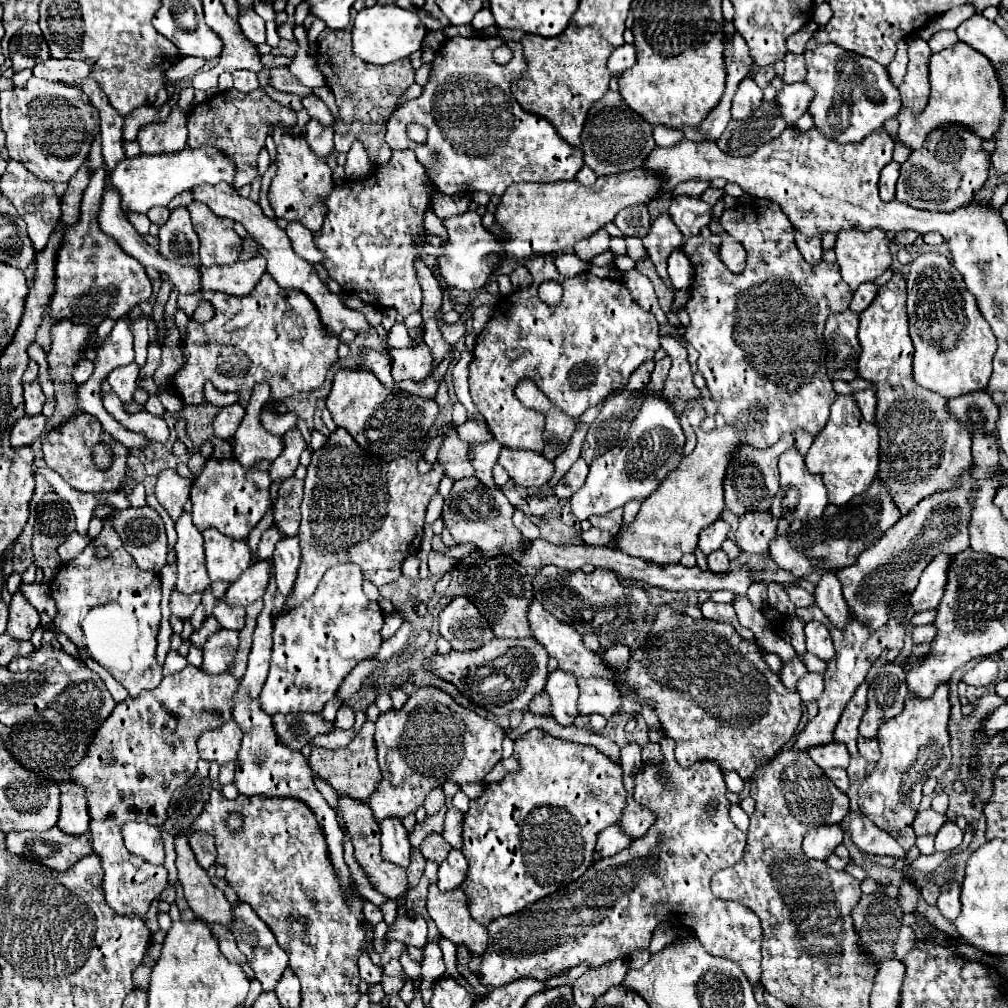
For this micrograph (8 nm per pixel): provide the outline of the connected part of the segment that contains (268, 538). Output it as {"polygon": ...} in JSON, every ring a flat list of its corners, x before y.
{"polygon":[[271,526,269,530,263,532,261,536,261,542,259,542,259,558,261,560,267,560,273,556,273,550,275,550,275,544,281,540,281,534,277,530,277,526]]}

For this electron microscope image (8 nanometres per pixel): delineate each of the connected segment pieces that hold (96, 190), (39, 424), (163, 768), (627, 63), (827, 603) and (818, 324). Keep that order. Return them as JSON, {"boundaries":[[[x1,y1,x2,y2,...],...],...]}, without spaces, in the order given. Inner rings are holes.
{"boundaries":[[[101,166,90,178,81,202,81,218,77,224,67,226,63,242,57,250,55,264,55,292,49,300,49,316,53,322,69,320,73,324,99,324,103,318,121,318,139,302,149,300,151,282,139,260,125,254,121,246,97,226,100,201,106,178]],[[43,414,33,416,33,418,29,418,29,416,19,418,11,428,11,446,13,448,31,446,43,434,45,422,47,422,47,418]],[[185,666,181,672,173,674,173,676,165,676,159,684,159,688,155,688,155,692,141,692,135,700,127,698,123,702,119,702,115,706,115,710,111,712,111,716,99,726,95,738,91,740,89,748,87,748,87,754,83,756,83,760,71,770,71,782,77,784,77,786,83,786,85,792,87,792,87,810,89,810,89,832,91,832,91,838,93,838,93,852,101,858,101,866,103,866,103,894,105,894,105,902,119,914,137,914,141,918,145,918,147,910,149,910,149,904,153,900,159,898,159,894,165,890,167,886,167,868,165,866,155,866,155,864,149,864,145,862,143,858,131,854,125,846,123,846,123,836,121,836,121,828,123,824,135,820,135,822,145,822,145,824,151,824,151,826,161,826,165,820,167,820,167,808,169,808,169,802,171,802,171,796,173,792,183,786,195,772,197,772,197,760,199,760,199,754,197,754,197,738,201,736,201,732,207,732,207,728,217,728,217,724,223,724,227,720,231,720,231,700,233,700,233,694,239,686,239,678,235,678,233,674,223,674,223,676,207,676,201,668,195,668,195,666]],[[623,44,611,54,607,68,609,68,611,74,621,74,627,68,631,68,633,64,635,64,635,46,633,44]],[[823,572,821,574,821,580,819,580,813,596,815,596,815,604,825,612,825,616,837,628,843,628,851,612,847,610,847,604,843,602,841,584,839,584,835,572]],[[777,204,725,210,721,224,727,234,747,250,747,266,743,274,733,276,719,260,719,236,711,236,707,240,697,236,683,248,695,268,691,300,685,306,691,318,685,328,685,338,699,352,699,372,705,376,711,398,719,404,719,414,727,420,727,424,743,424,743,442,763,450,773,446,785,432,793,434,797,430,807,430,817,436,827,424,829,406,835,400,831,380,825,376,827,348,823,328,831,312,843,312,849,308,851,290,841,282,837,264,829,266,823,260,811,268,811,264,803,260,793,238,791,222,783,216,783,210]]]}

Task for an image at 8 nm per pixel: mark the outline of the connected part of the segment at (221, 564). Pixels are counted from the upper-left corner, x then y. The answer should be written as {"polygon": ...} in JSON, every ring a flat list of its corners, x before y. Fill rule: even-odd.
{"polygon":[[217,528,203,530,205,538,205,566,213,580,235,582,251,564,251,552,247,540,235,540,223,536]]}

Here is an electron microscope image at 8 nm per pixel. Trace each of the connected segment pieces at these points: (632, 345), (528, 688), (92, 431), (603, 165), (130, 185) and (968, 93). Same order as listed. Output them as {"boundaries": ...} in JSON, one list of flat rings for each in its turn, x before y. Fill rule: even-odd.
{"boundaries":[[[535,256,535,258,527,260,525,266,527,266,527,270,533,274,533,284,531,284,529,288,515,290,515,292,511,292,509,296,501,296,499,302,495,304,495,314,493,314,493,318,489,320,489,324,483,328,483,332,481,332,481,334,477,336,477,340,475,340,473,362,471,362,471,366,469,366,469,368,471,368,471,372,469,372,469,384,471,384,471,400,475,402,475,406,479,408,479,412,483,414,483,418,485,418,489,430,493,432,495,440,497,440,501,446,541,452,541,450,543,450,543,414,541,414,541,412,535,412,535,410,531,410,531,408,525,408,525,406,517,400,517,396,515,396,515,386,517,386,523,378,533,380,533,382,537,384,537,388,539,388,557,408,561,408,563,412,567,412,571,418,577,420,587,408,599,404,599,402,601,402,603,398,607,398,613,390,625,388,629,376,639,368,639,364,643,364,643,362,647,362,647,360,653,358,655,350,659,348,659,324,657,324,657,320,655,320,655,316,653,316,651,312,643,310,643,308,631,298,631,294,629,294,629,290,627,290,627,286,625,286,623,282,609,280,609,278,601,280,601,278,593,276,591,272,583,272,583,274,579,274,579,276,573,276,573,278,565,278,565,280,563,280,563,278,557,274,557,268,555,268,555,264,553,264,553,256],[545,280,555,280,555,282,559,282,559,284,563,286,563,290,565,290,561,302,555,304,555,306,549,306,549,304,545,304,545,302,539,300,537,288,539,288,539,284,543,284]],[[493,638,485,646,469,652,455,652,441,656,435,654,425,670,433,672,441,680,451,682,457,688,457,682,463,688,457,688,467,700,487,708,495,716,505,716,513,710,527,712,527,706,535,694,541,694,549,676,547,670,547,652,537,640,499,640]],[[73,414,65,422,61,422,57,428,53,428,45,438,43,438,43,458,47,462,47,468,55,470,71,488,79,492,113,492,121,486,125,480,125,470,127,470,127,448,121,448,121,442,113,440,107,436,107,432,101,426,91,426,91,416,89,414],[97,442,105,442,111,448,115,448,115,464,107,472,97,472,95,466,91,464,91,448]],[[609,90,601,100,597,100,591,106,581,132,581,150,583,150,583,162,597,176,619,174,641,166,653,148,655,148,655,140,653,140,651,124,645,124,641,116,635,116,635,112,631,112,631,108,623,104,619,92]],[[201,146,197,150,185,148,173,154,141,154,137,158,127,158,117,164,111,172,111,184,121,192,121,208,145,214,153,206,167,206,177,194,193,190,201,184,233,184,235,162,219,152,215,146]],[[959,42,951,48,933,54,929,62,929,70,931,70,929,104,919,116,913,118,901,116,899,112,897,140,909,150,919,150,925,138,929,136,929,132,943,126,963,126,973,134,977,134,981,140,989,140,995,128,999,128,1001,116,1005,114,1005,102,1001,96,995,70,991,68,991,62,979,52,975,52,971,46]]]}

